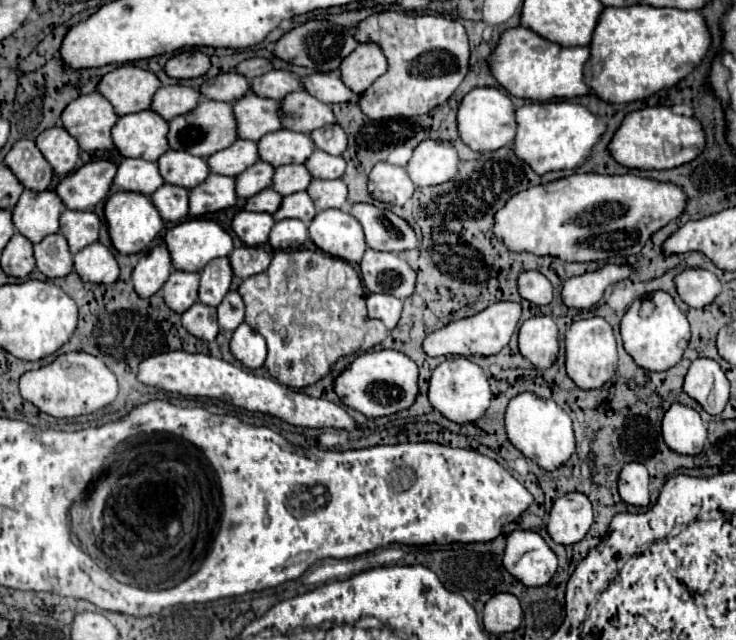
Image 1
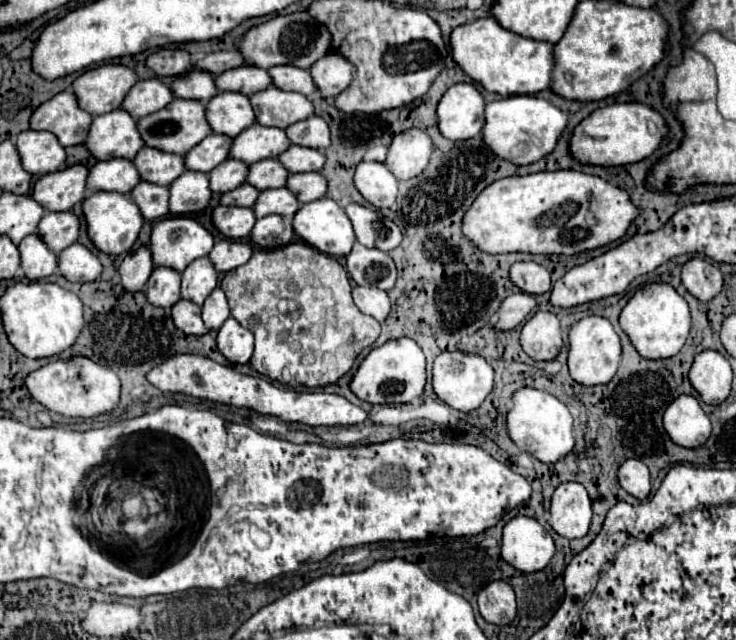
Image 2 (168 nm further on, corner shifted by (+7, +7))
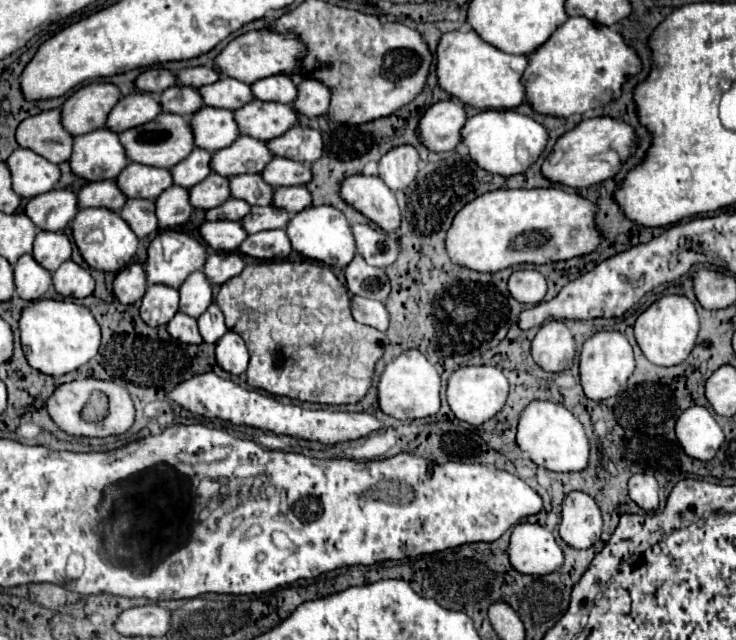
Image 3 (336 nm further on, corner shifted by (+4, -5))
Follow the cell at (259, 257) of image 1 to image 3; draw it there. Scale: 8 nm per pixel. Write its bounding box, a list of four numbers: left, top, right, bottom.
[204,252,244,284]

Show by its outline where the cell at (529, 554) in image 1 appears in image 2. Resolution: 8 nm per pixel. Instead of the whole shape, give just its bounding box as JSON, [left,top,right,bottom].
[501,516,555,572]

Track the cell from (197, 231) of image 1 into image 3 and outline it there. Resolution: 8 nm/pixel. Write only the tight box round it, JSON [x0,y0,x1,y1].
[146,232,208,288]

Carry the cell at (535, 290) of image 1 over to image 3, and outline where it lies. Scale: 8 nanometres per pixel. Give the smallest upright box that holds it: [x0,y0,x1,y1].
[508,270,546,304]

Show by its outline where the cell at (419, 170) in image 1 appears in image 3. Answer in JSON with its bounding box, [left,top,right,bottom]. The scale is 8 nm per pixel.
[378,146,420,192]

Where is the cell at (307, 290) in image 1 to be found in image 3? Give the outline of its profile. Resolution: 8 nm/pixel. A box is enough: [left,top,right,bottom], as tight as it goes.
[216,262,388,404]

